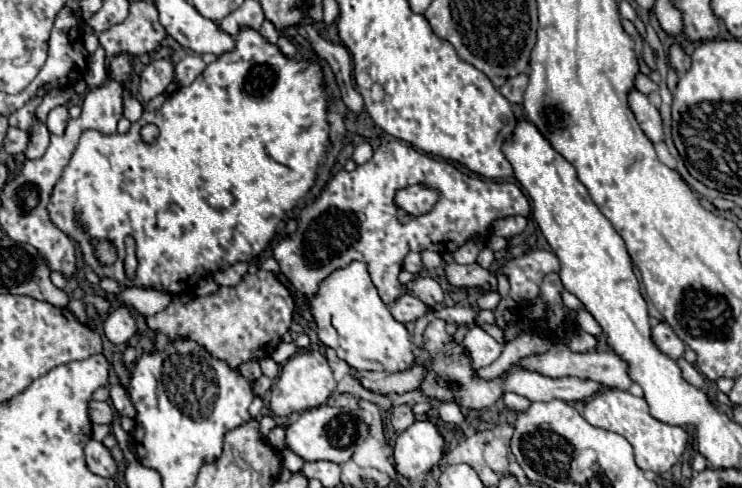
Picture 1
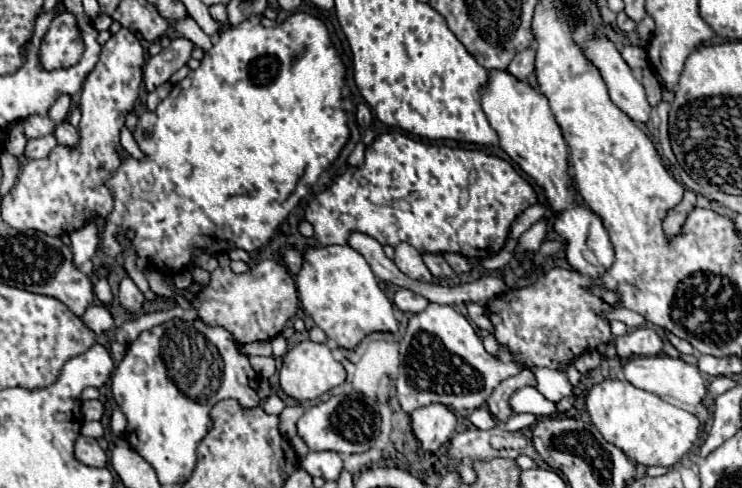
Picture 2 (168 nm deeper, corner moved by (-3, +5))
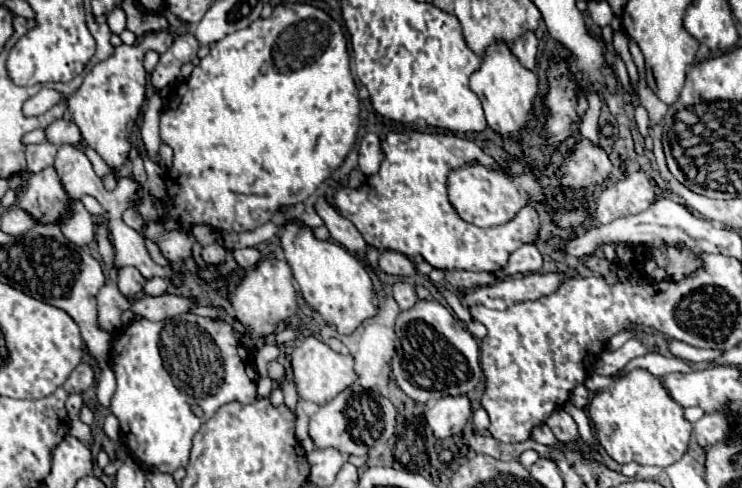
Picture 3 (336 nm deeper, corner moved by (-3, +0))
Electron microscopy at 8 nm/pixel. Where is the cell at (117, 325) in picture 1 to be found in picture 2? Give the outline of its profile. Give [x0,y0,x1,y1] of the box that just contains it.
[119,277,145,313]

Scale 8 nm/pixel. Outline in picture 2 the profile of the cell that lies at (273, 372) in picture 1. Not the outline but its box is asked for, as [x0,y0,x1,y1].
[251,357,275,377]

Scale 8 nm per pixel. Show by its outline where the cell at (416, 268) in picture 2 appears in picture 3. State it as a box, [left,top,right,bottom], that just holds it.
[379,252,417,278]

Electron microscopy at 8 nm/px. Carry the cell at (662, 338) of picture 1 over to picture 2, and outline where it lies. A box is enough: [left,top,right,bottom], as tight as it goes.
[613,327,663,363]

